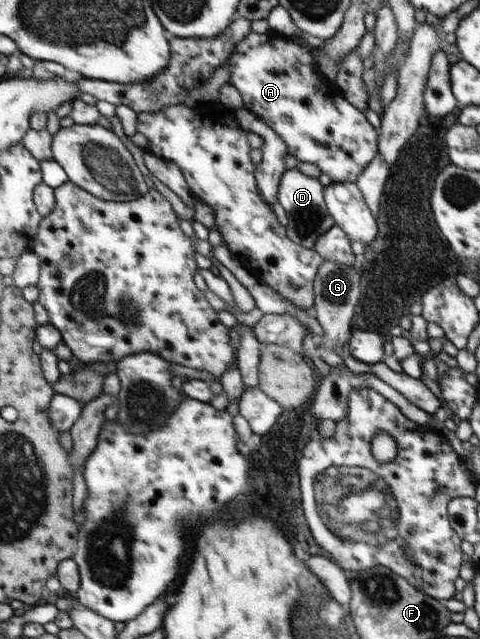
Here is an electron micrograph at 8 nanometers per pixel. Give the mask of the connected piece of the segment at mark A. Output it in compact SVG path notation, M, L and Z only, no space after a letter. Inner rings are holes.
M250 31L246 37L233 47L224 62L231 68L228 84L239 93L243 107L265 122L286 145L286 153L294 156L297 162L307 162L329 176L330 182L354 182L377 152L376 130L368 124L364 113L354 105L344 102L342 94L330 94L333 85L320 80L312 70L312 56L308 48L299 46L290 38L270 40L264 33Z

